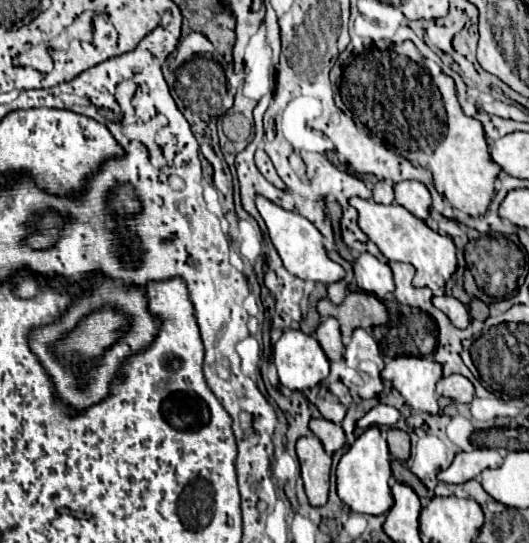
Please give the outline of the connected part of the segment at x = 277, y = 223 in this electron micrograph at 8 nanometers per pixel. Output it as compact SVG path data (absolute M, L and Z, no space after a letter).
M262 195L256 197L256 207L258 207L262 219L266 221L268 235L270 235L270 239L272 239L278 255L282 257L284 267L286 267L292 275L300 277L302 281L314 281L314 283L320 281L320 283L324 283L324 285L330 285L330 283L336 283L336 281L344 279L346 273L344 273L342 265L334 263L334 261L328 257L328 253L326 253L326 249L324 249L324 245L322 245L322 241L324 241L322 233L320 233L306 217L302 217L302 215L298 215L298 213L294 213L294 211L286 211L286 209L282 209L280 205L272 203L270 199L266 199L266 197L262 197Z

